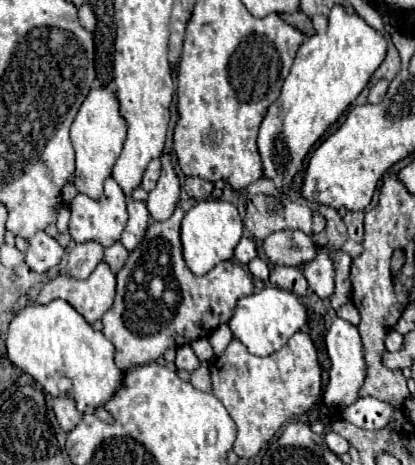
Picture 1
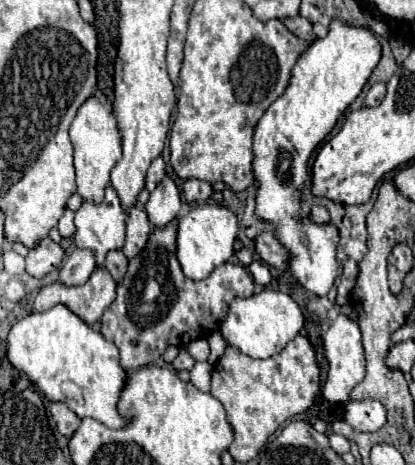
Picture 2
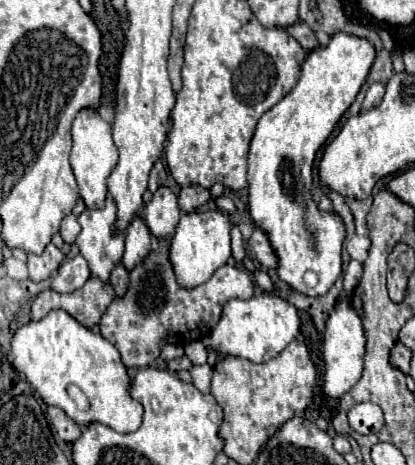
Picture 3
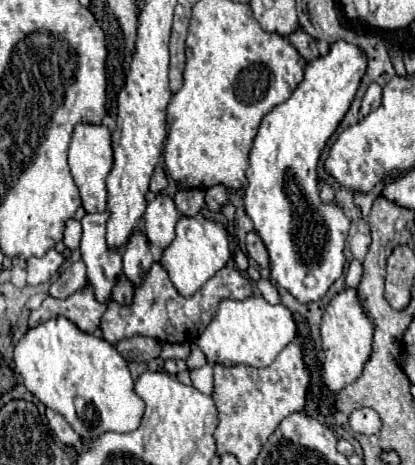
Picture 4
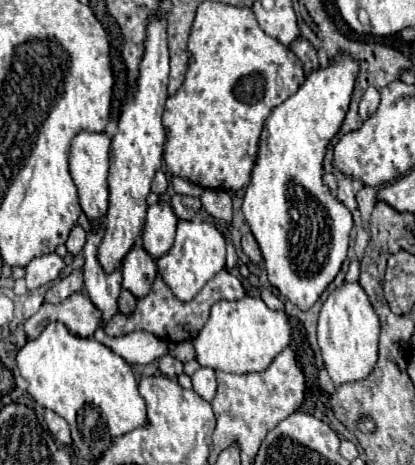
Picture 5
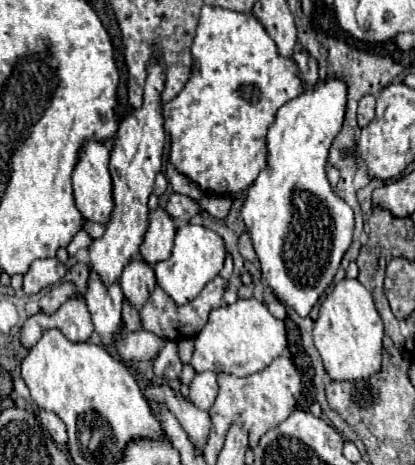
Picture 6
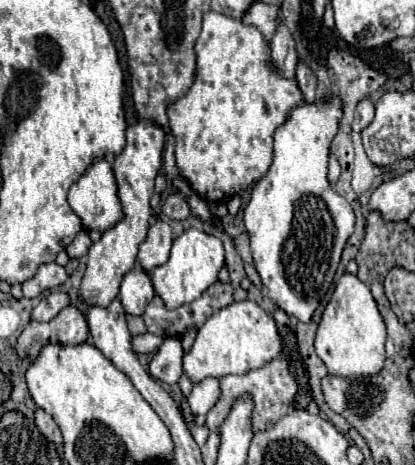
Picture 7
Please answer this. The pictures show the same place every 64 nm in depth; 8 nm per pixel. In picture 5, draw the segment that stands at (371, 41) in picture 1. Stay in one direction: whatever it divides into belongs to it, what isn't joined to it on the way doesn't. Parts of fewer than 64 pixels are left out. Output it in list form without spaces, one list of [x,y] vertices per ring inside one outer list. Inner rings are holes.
[[[344,54],[338,56],[336,62],[330,62],[326,68],[318,68],[306,76],[302,88],[272,110],[260,138],[258,160],[252,170],[250,186],[246,188],[242,212],[246,224],[250,226],[268,274],[268,282],[292,304],[300,310],[308,310],[320,298],[320,294],[328,288],[328,284],[338,274],[350,244],[352,230],[352,214],[350,210],[332,196],[330,188],[322,180],[322,162],[330,140],[338,134],[344,116],[348,112],[352,88],[356,82],[356,62]]]

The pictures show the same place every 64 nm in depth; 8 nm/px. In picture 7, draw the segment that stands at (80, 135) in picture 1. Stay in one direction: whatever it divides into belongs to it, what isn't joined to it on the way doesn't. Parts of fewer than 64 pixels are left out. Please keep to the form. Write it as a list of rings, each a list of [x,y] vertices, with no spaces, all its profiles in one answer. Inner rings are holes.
[[[106,160],[94,162],[80,176],[80,180],[68,192],[68,202],[70,202],[70,208],[74,210],[74,214],[82,220],[82,224],[88,232],[98,230],[102,234],[102,232],[110,230],[112,226],[116,226],[124,218],[124,210],[122,210],[122,204],[120,204],[120,198],[118,198],[118,184],[116,184],[112,166]]]

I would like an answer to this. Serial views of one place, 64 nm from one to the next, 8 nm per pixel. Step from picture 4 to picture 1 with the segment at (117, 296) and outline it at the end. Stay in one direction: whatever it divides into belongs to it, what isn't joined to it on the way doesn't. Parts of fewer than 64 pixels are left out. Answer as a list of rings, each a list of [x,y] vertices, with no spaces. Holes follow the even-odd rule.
[[[116,242],[112,248],[108,248],[108,250],[104,252],[104,262],[110,266],[110,270],[112,270],[114,274],[124,266],[126,258],[128,258],[128,252],[126,252],[126,248],[122,246],[122,242]]]

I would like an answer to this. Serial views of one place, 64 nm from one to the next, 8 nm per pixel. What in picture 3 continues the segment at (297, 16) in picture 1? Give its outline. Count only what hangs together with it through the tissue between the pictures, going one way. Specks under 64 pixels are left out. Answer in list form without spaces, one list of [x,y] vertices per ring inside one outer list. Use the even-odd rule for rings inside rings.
[[[296,22],[296,24],[288,26],[286,32],[288,32],[306,52],[312,52],[312,50],[318,48],[318,40],[316,40],[314,32],[312,32],[304,22]]]

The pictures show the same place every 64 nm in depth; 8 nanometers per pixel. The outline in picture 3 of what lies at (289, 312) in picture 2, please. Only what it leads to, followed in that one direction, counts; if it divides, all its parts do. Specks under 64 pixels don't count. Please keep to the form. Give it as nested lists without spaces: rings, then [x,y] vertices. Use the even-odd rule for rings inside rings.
[[[260,294],[250,300],[228,300],[222,308],[220,322],[210,330],[208,336],[202,338],[208,352],[216,352],[220,356],[236,356],[256,364],[268,362],[278,356],[300,332],[298,310],[282,300],[276,294]]]

